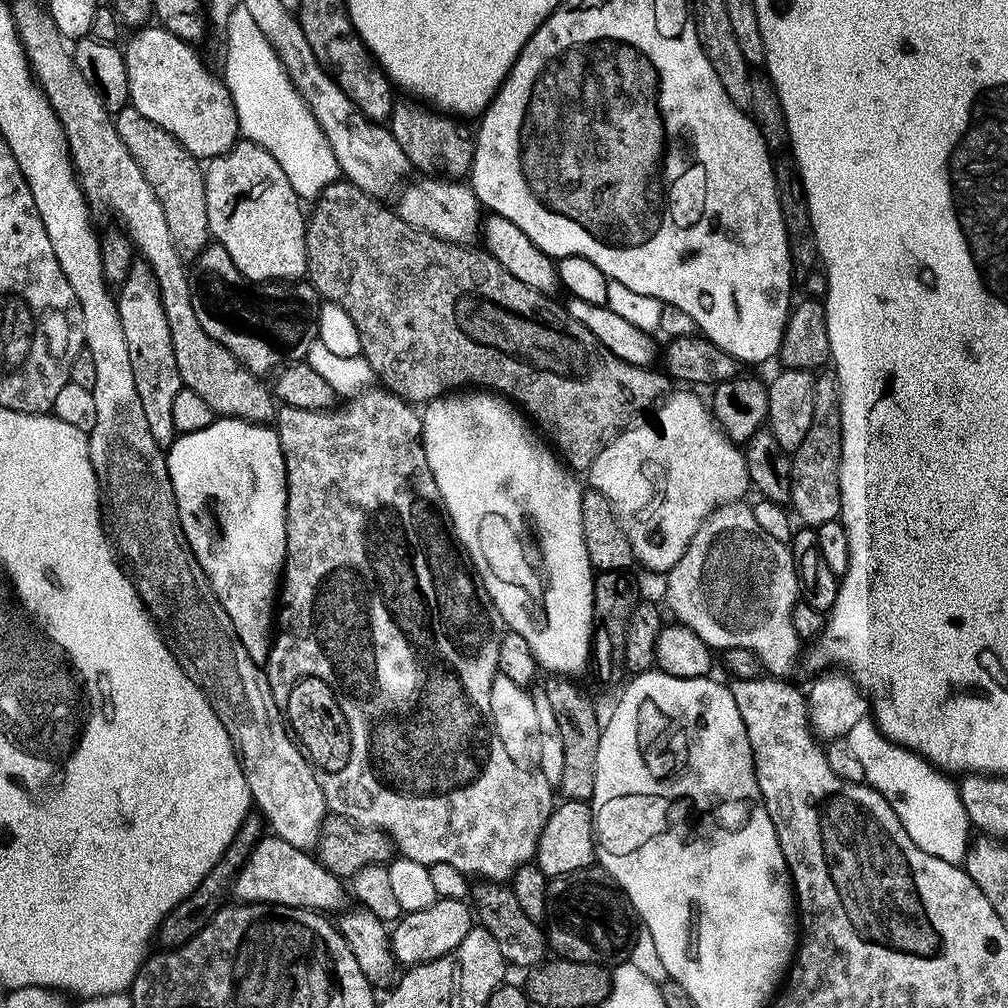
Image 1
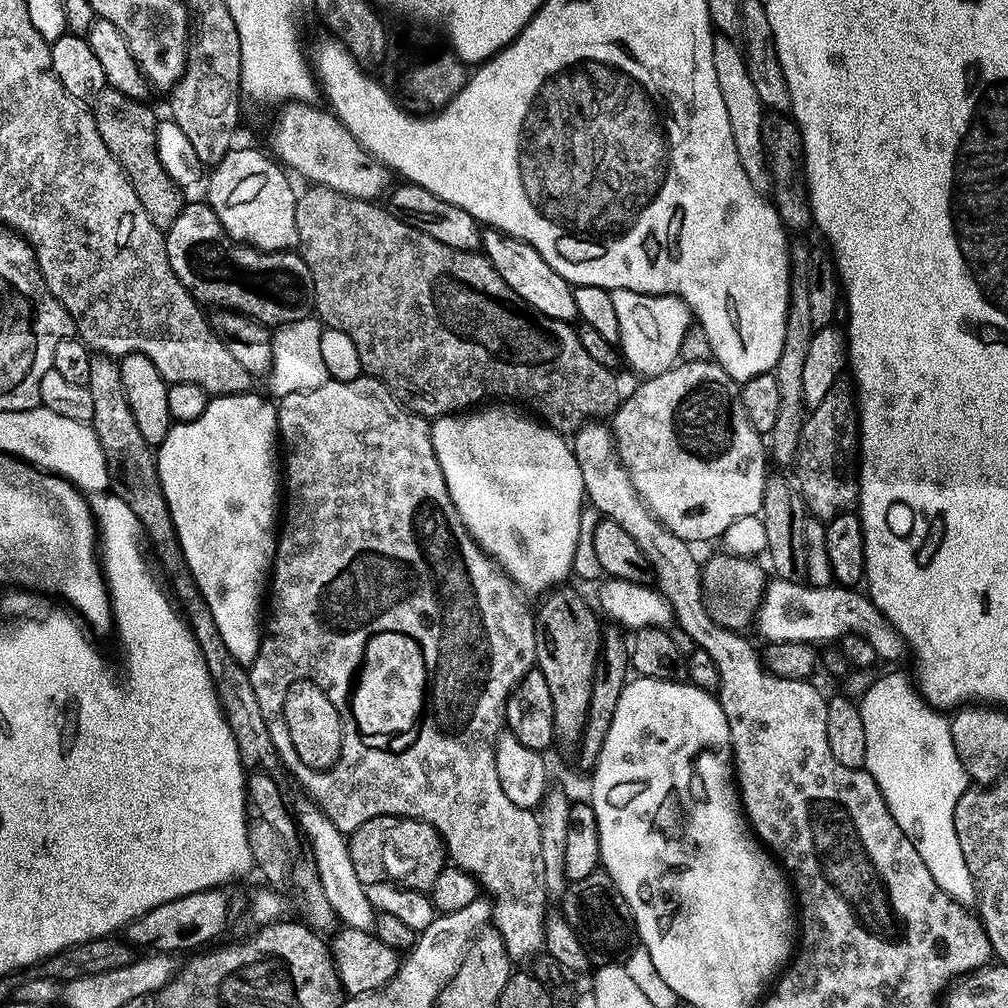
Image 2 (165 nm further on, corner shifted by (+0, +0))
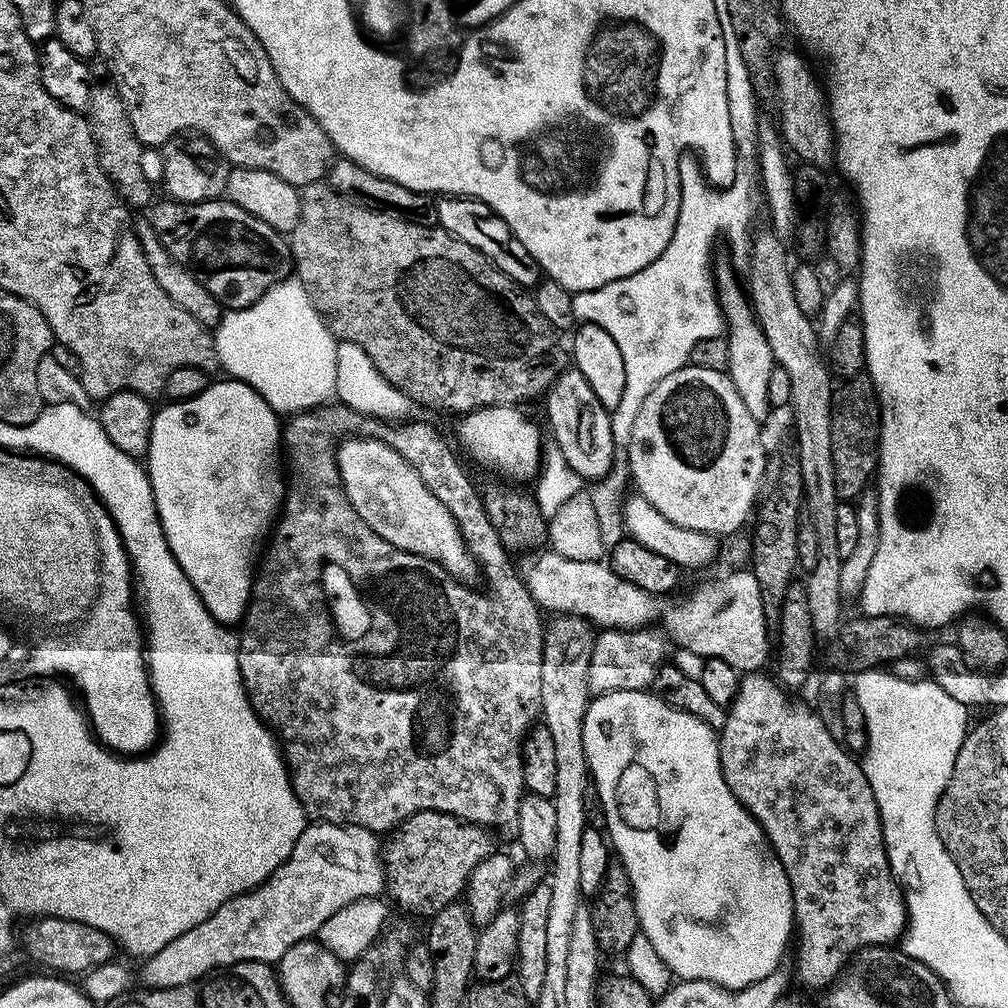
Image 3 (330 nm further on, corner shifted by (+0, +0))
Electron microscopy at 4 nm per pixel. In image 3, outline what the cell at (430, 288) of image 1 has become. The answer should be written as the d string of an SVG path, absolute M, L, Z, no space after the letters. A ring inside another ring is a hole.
M327 182L306 185L299 189L299 193L298 226L294 226L290 234L295 279L304 285L313 306L323 316L325 324L337 341L362 346L362 350L366 350L370 362L374 362L374 366L386 378L386 382L393 384L413 405L453 408L454 411L460 412L459 414L467 414L476 411L477 408L516 406L521 403L519 400L528 400L531 396L543 397L547 393L548 387L558 375L558 368L555 368L550 361L540 359L552 348L554 329L539 312L535 299L529 293L527 296L524 293L527 291L521 285L506 274L502 274L502 270L498 270L498 266L494 266L481 252L474 250L474 246L462 242L462 238L454 238L454 234L439 226L416 224L381 207L358 206L342 198L342 194L338 194Z

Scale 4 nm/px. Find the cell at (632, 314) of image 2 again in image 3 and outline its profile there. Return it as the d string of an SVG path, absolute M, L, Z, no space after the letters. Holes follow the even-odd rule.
M729 20L721 21L722 26L722 32L723 32L723 48L724 48L724 65L726 66L726 100L727 100L727 110L729 111L730 115L730 128L731 128L731 138L732 141L735 144L735 154L736 154L736 163L738 165L736 171L733 173L733 176L731 177L731 184L730 187L728 187L726 190L720 190L715 186L711 184L711 181L708 180L707 175L703 169L703 165L699 161L699 157L694 154L685 154L682 158L679 159L679 192L680 192L680 200L679 200L679 212L678 212L678 218L675 222L675 230L674 234L671 235L671 240L666 246L666 250L662 252L652 262L649 264L649 266L643 267L642 270L640 270L637 274L628 275L626 278L620 278L616 280L611 280L611 282L604 284L602 287L596 288L594 291L582 291L575 293L573 295L573 314L575 316L575 319L577 321L580 321L581 323L585 322L592 322L594 325L598 325L610 336L612 336L613 340L615 340L616 345L618 345L618 348L620 349L620 352L622 353L622 359L624 359L624 368L626 370L626 384L624 388L624 394L622 394L622 398L620 400L620 404L616 406L611 412L610 412L610 418L611 418L611 434L614 436L614 446L615 446L615 452L614 452L614 462L611 463L611 468L607 472L607 474L604 476L604 479L601 481L595 481L593 483L593 486L589 489L589 496L591 498L592 505L595 509L599 529L600 529L600 537L602 539L602 544L606 550L612 549L614 546L618 544L621 540L625 537L625 531L624 531L624 513L623 513L623 500L626 494L626 491L624 492L626 486L628 487L629 482L631 481L631 472L629 470L629 444L632 441L633 436L633 428L634 428L634 421L636 417L638 416L638 411L640 411L642 403L645 402L646 397L648 394L650 394L650 390L654 388L660 382L663 378L668 377L670 374L674 373L676 370L685 367L687 365L687 362L691 359L691 355L693 352L694 346L698 344L698 342L709 340L710 338L714 337L721 337L723 335L723 332L726 328L726 321L723 315L723 312L720 308L719 304L719 295L717 292L717 289L715 287L715 277L713 276L712 269L710 270L710 256L712 254L712 248L714 246L714 242L716 238L724 233L726 233L726 238L730 242L730 252L732 254L732 260L731 263L738 267L740 265L747 267L751 263L752 258L752 241L754 239L754 227L752 228L752 218L754 216L754 186L756 190L756 185L758 182L758 173L759 173L759 166L758 166L758 154L759 154L759 140L758 140L758 124L760 120L760 110L758 110L758 106L760 106L760 100L759 97L756 94L756 89L753 86L752 79L749 78L749 68L746 66L746 62L742 59L742 50L741 47L737 45L737 35L733 29L733 24Z

